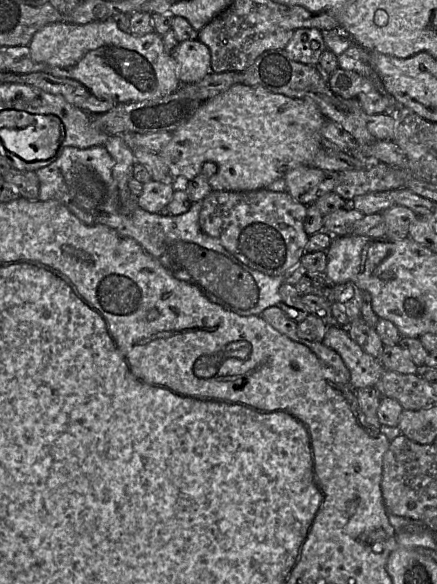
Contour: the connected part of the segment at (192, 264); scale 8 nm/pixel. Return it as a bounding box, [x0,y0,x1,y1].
[36,146,284,316]

